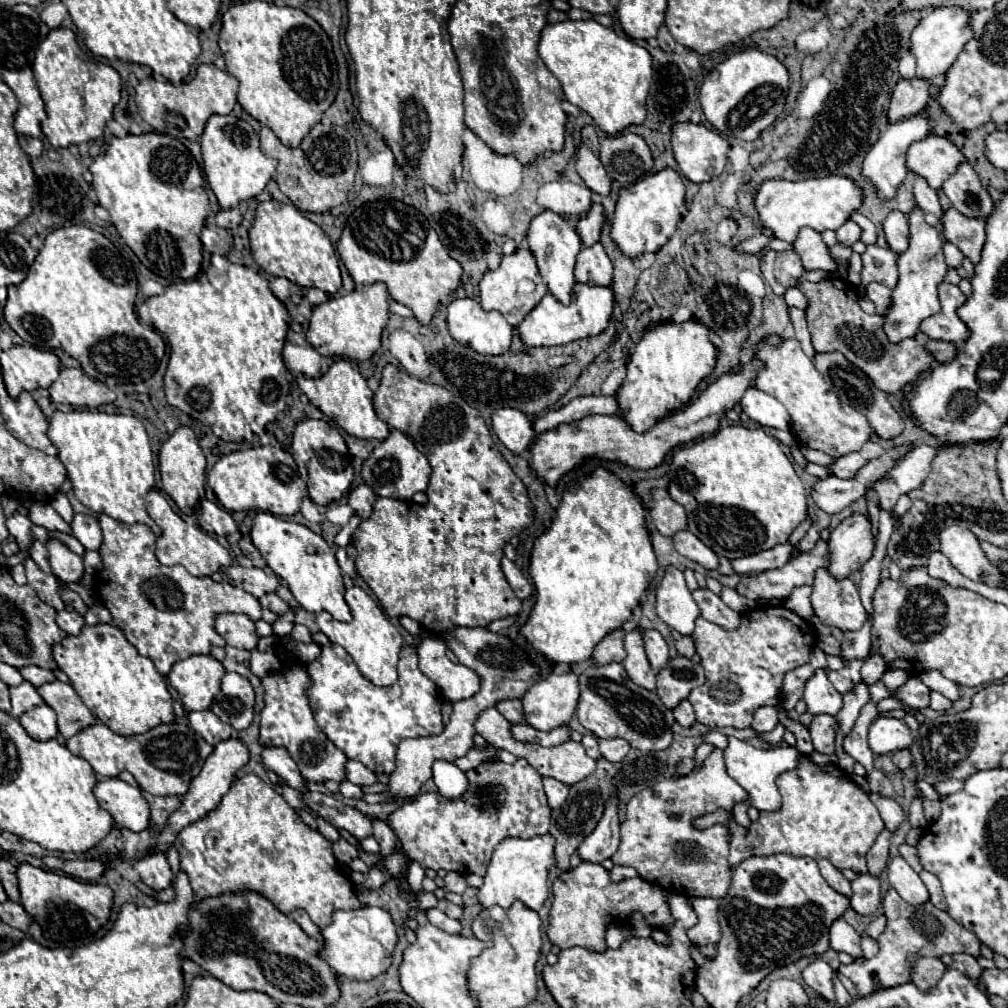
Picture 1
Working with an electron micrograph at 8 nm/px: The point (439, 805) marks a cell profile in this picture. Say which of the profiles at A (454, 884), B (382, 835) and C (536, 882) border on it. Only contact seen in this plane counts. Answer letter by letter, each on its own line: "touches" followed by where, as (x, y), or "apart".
A: touches (457, 872)
B: touches (392, 829)
C: touches (503, 840)

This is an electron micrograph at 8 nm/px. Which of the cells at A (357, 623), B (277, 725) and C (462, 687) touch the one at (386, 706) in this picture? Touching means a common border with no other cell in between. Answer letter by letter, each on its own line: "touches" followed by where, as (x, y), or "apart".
A: touches (362, 672)
B: touches (315, 719)
C: touches (427, 676)

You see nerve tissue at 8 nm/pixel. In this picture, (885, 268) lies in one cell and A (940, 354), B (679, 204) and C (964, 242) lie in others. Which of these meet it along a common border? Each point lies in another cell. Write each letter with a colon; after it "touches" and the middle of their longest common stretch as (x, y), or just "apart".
A: apart
B: apart
C: apart

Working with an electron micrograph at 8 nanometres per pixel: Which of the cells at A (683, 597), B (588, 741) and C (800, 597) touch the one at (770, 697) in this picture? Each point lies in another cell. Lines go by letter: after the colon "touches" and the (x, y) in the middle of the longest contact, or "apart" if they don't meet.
A: touches (694, 624)
B: apart
C: touches (795, 613)

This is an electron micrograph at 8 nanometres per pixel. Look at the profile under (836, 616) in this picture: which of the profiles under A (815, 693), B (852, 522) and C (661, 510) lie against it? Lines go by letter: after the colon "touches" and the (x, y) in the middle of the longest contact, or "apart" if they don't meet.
A: apart
B: touches (834, 577)
C: apart

